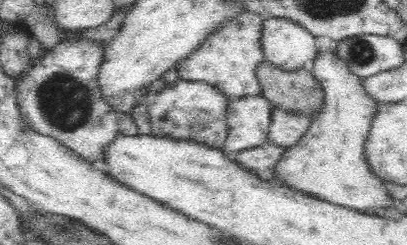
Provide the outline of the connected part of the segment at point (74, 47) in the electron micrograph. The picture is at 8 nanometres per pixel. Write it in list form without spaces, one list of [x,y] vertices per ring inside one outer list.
[[[74,38],[44,51],[18,84],[17,102],[25,122],[37,133],[52,137],[81,158],[100,166],[103,150],[118,136],[138,136],[130,113],[118,113],[102,98],[97,81],[104,43]]]

